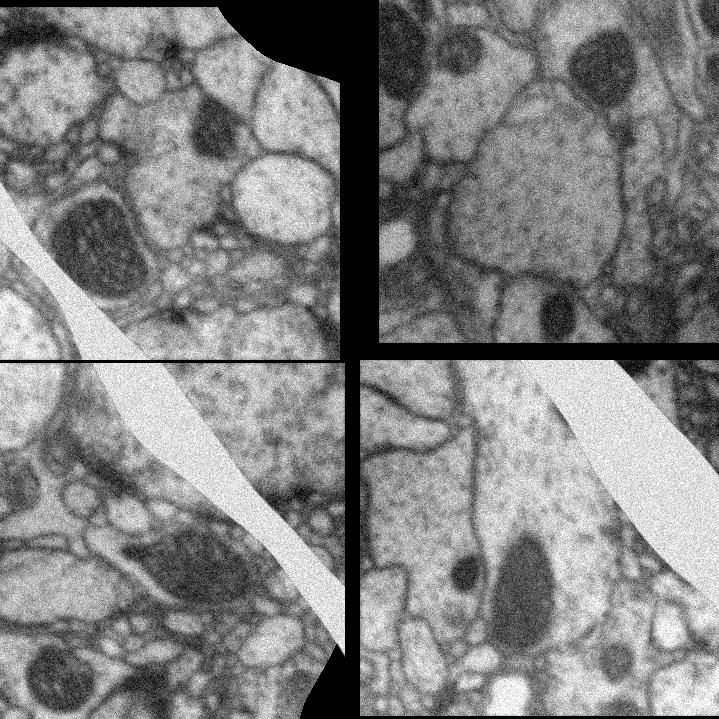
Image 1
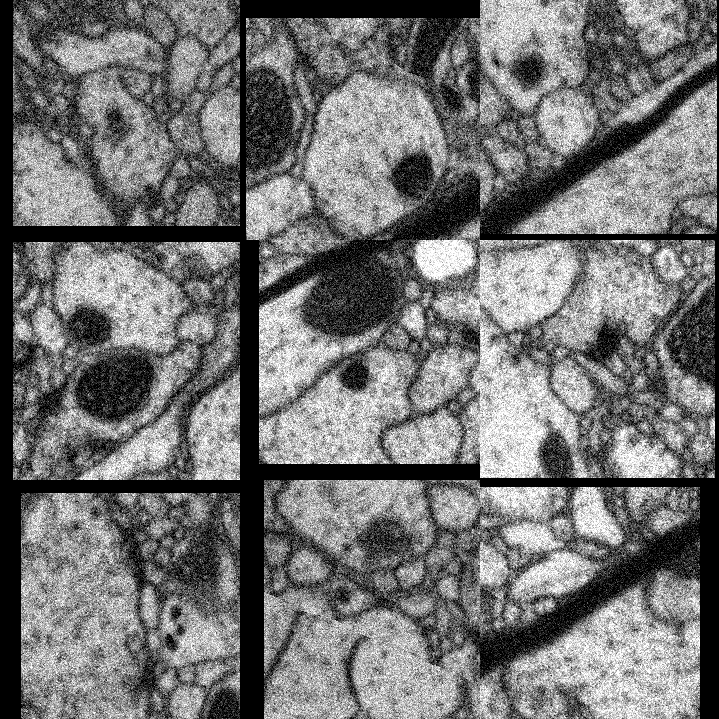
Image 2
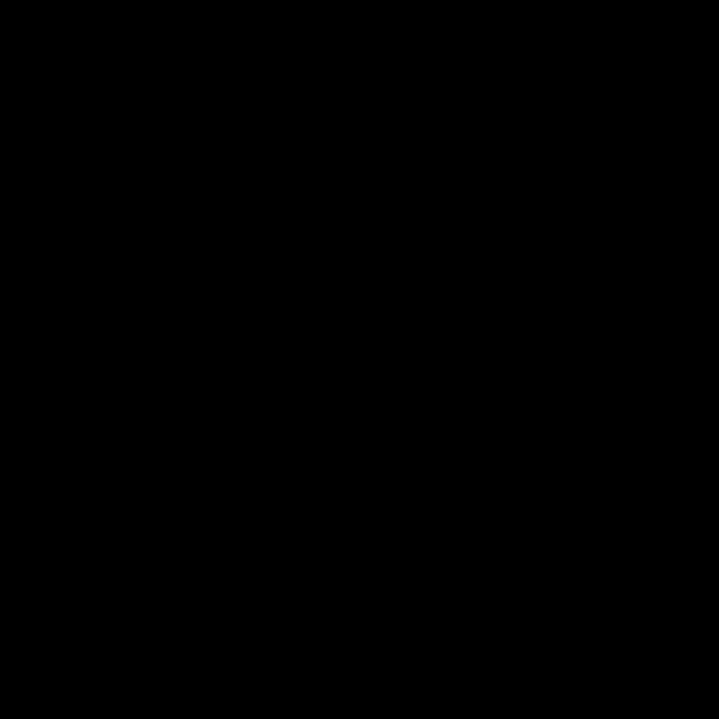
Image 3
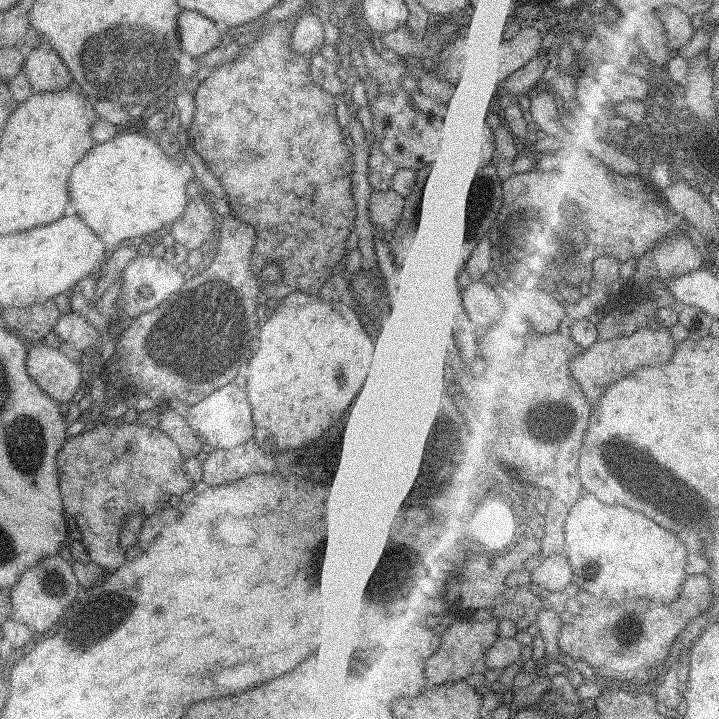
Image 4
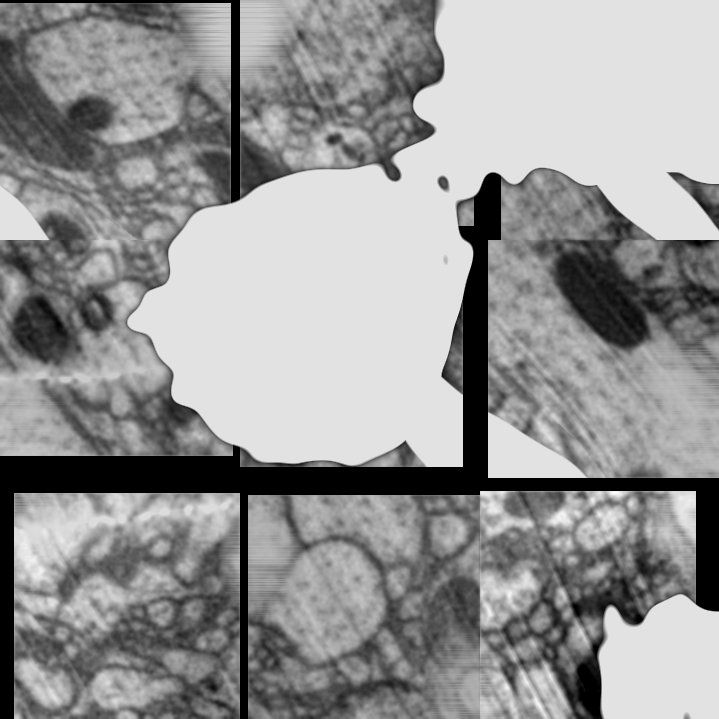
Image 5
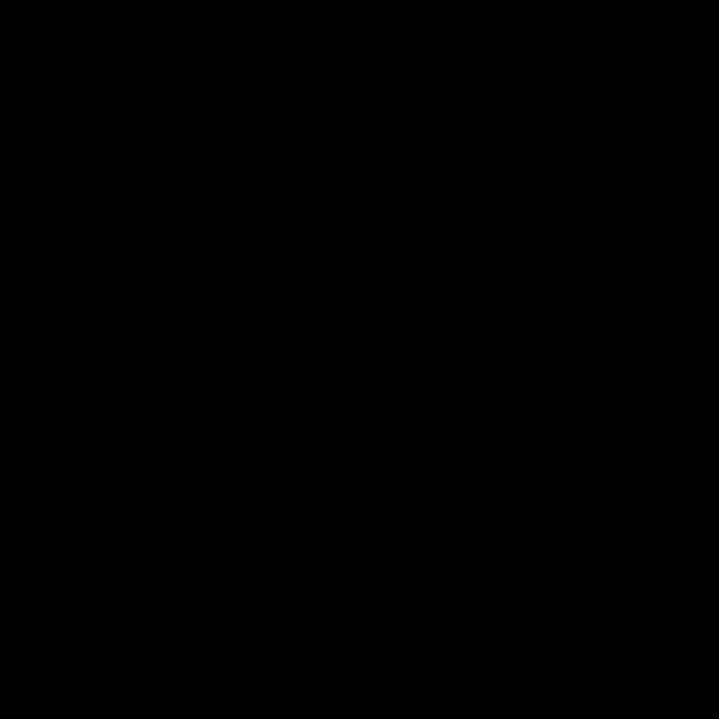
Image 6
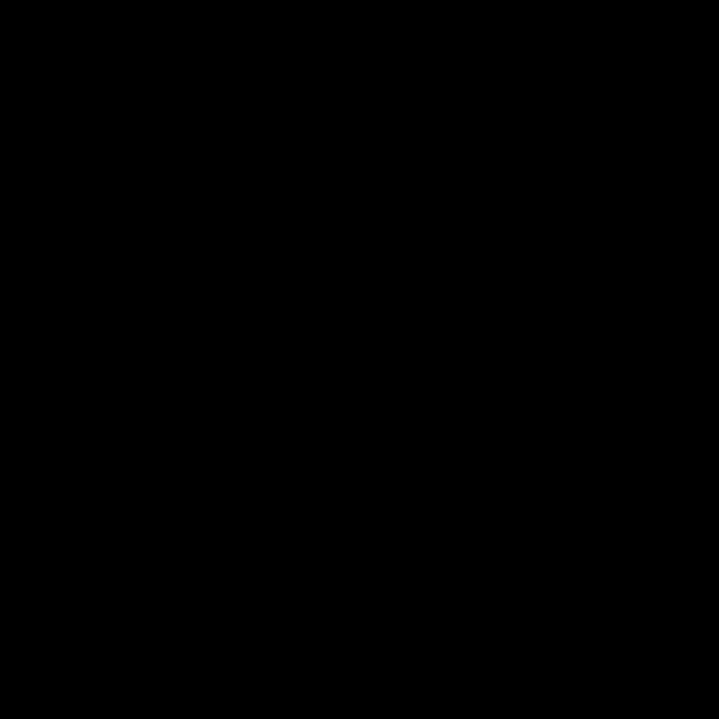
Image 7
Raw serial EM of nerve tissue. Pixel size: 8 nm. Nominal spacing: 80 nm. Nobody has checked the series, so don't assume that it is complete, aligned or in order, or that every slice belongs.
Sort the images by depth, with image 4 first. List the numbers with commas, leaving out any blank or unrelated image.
4, 5, 2, 1

